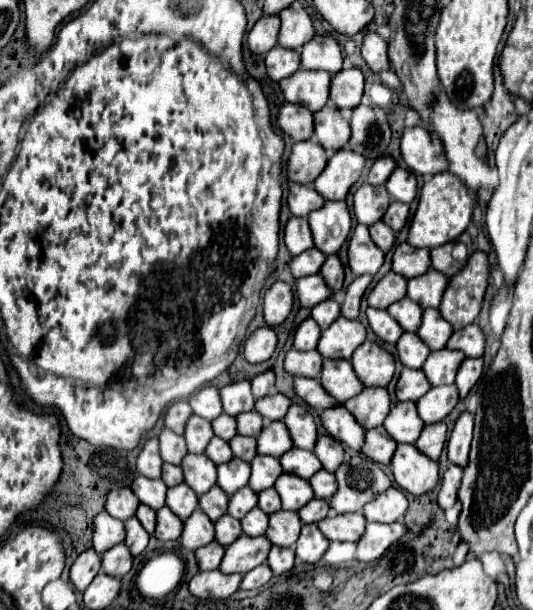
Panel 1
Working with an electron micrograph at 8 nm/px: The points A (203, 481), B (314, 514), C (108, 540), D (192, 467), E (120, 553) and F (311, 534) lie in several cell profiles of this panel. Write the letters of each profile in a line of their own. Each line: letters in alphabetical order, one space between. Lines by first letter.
A D
B
C
E
F

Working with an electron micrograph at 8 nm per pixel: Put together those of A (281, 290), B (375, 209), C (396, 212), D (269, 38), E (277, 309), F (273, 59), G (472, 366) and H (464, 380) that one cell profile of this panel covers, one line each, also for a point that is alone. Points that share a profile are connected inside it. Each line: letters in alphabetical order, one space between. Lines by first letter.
A E
B
C
D
F
G H

